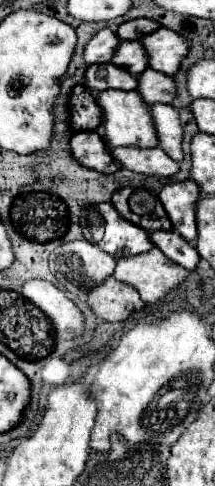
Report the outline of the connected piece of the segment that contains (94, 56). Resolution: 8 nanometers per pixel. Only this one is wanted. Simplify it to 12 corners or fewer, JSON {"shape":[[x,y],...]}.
{"shape":[[101,29],[87,41],[87,65],[109,63],[119,37]]}

